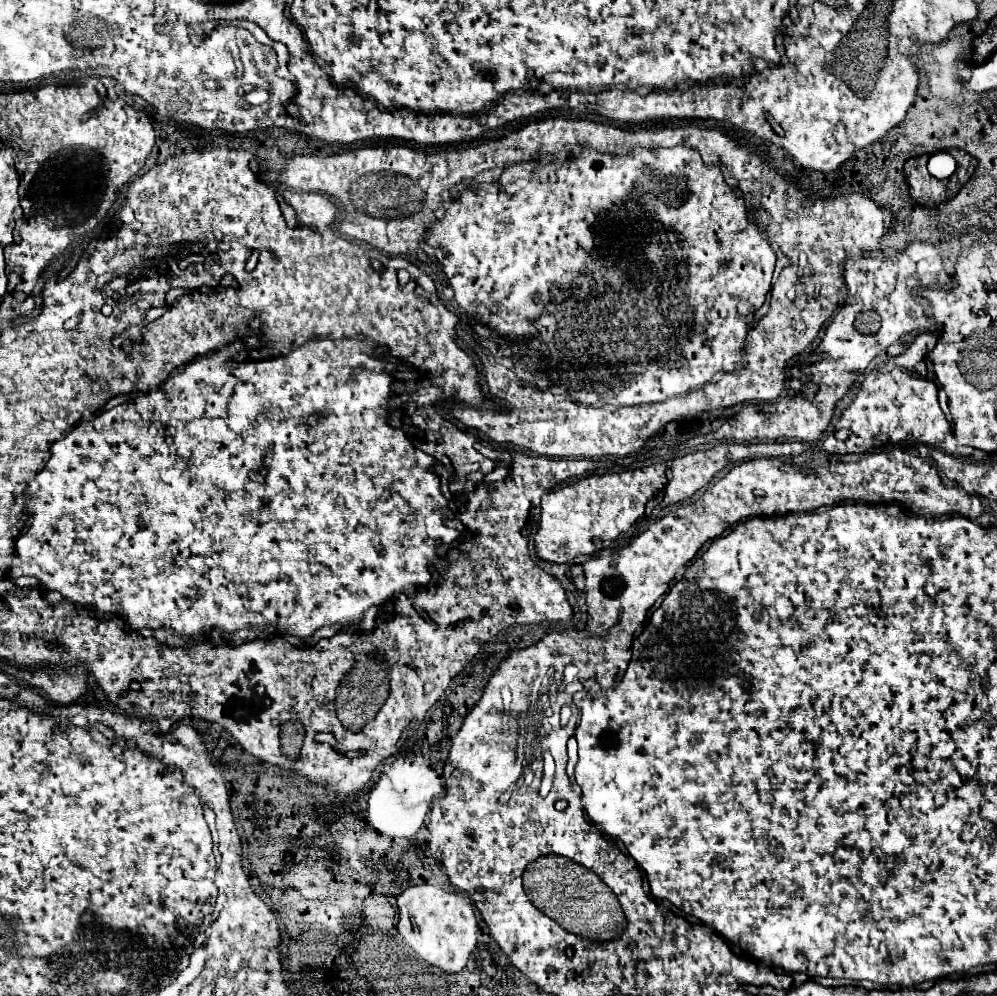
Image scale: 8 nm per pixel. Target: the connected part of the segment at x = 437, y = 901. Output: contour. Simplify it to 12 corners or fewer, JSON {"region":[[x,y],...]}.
{"region":[[430,884],[398,896],[396,928],[450,974],[478,942],[468,894]]}

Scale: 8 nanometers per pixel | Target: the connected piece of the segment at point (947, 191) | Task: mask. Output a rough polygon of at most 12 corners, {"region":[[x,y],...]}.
{"region":[[954,150],[956,172],[938,180],[926,156],[904,166],[910,196],[920,206],[954,198],[976,168],[976,158]]}

